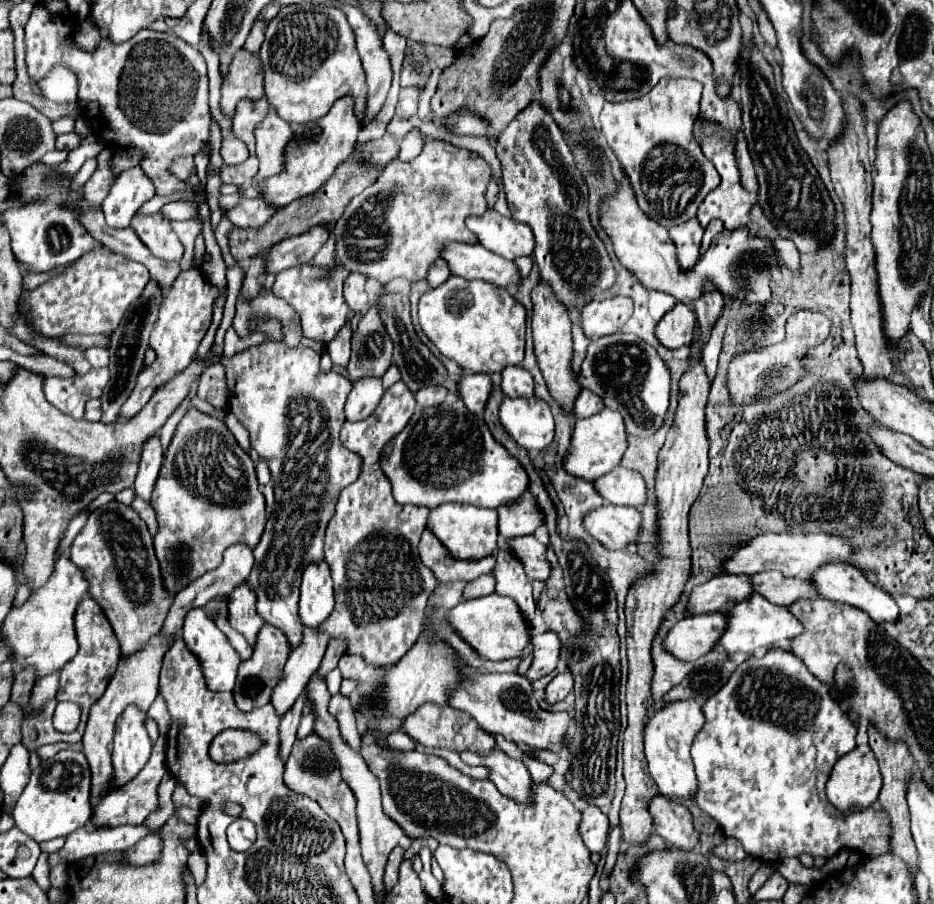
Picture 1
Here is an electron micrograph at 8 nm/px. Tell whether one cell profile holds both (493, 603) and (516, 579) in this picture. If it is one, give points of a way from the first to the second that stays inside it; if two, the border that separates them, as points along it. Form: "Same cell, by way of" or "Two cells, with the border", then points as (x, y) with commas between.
Two cells, with the border (493, 573), (493, 577), (496, 579), (495, 591), (502, 596), (512, 598), (520, 609), (524, 620), (531, 626)

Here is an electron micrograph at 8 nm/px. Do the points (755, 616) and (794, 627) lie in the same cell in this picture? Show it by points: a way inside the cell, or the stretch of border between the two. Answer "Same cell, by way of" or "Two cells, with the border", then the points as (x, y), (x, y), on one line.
Same cell, by way of (769, 626)

